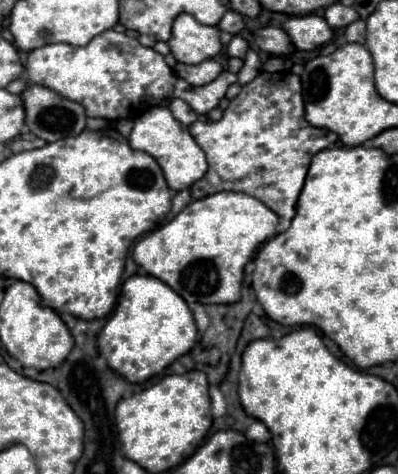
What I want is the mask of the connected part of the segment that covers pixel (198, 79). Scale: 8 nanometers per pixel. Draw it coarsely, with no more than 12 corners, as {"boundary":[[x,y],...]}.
{"boundary":[[215,60],[173,70],[191,86],[215,80],[223,68]]}

